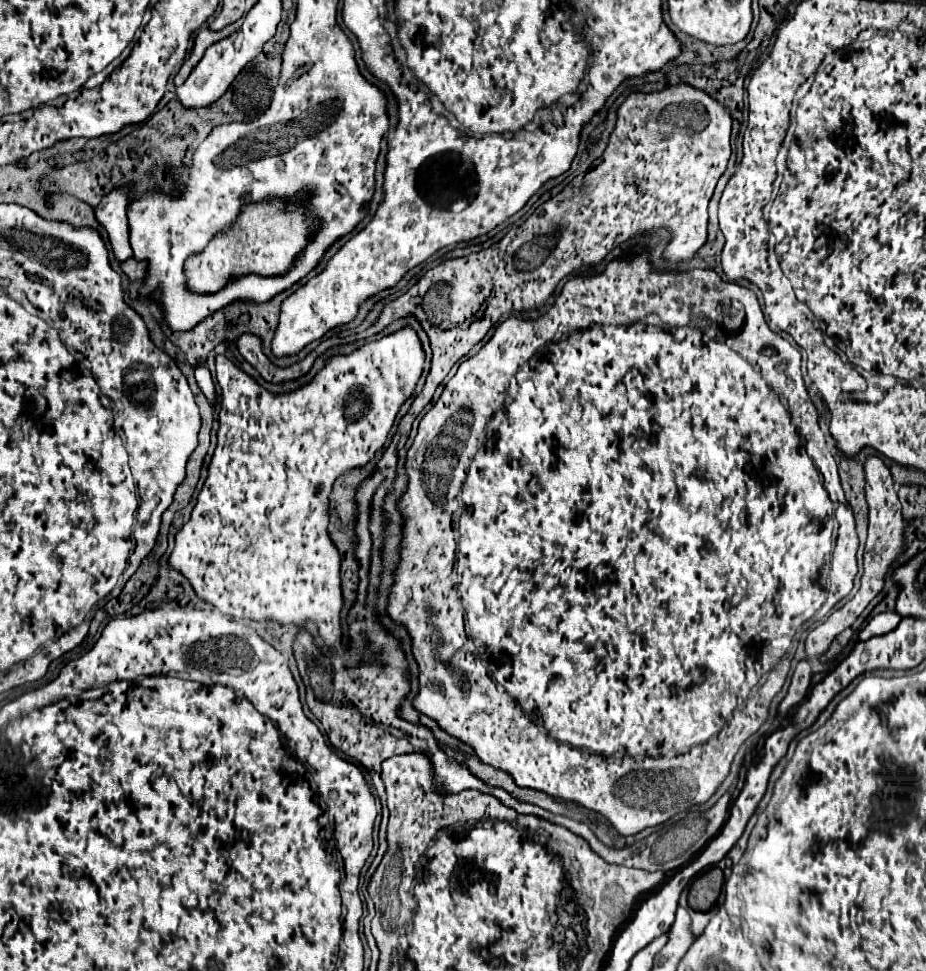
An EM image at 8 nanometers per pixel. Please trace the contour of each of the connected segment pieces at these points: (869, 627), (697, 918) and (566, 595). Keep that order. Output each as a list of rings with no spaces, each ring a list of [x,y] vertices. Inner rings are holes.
[[[897,612],[877,614],[877,616],[873,616],[873,618],[863,626],[863,630],[859,632],[859,640],[869,640],[869,638],[873,638],[873,636],[883,636],[883,634],[891,632],[891,630],[897,628],[899,620],[901,620],[901,616],[899,616]]]
[[[691,912],[689,914],[691,916],[691,932],[693,932],[693,936],[697,938],[703,930],[705,930],[705,926],[707,926],[707,922],[711,920],[711,916],[713,916],[713,912]]]
[[[645,248],[629,256],[629,260],[611,260],[601,274],[571,278],[563,286],[551,310],[541,314],[537,320],[521,320],[515,316],[507,318],[495,328],[489,342],[459,366],[457,374],[447,382],[441,398],[423,416],[417,438],[407,450],[405,470],[409,480],[405,494],[397,502],[397,510],[403,518],[403,538],[399,544],[401,558],[393,572],[395,582],[391,584],[387,602],[387,616],[405,626],[409,632],[413,642],[411,652],[419,666],[419,692],[411,702],[413,708],[433,718],[449,736],[469,744],[483,764],[507,772],[519,788],[541,790],[547,796],[593,810],[601,814],[619,832],[619,836],[635,836],[645,828],[659,826],[673,818],[679,810],[685,812],[689,806],[705,804],[717,792],[729,774],[739,746],[767,720],[769,704],[785,684],[789,664],[785,664],[785,658],[781,657],[793,656],[799,644],[799,641],[793,641],[795,635],[801,635],[801,628],[807,620],[823,620],[831,608],[851,592],[853,578],[857,574],[855,554],[859,546],[853,512],[841,490],[837,462],[827,450],[825,436],[819,430],[817,410],[803,384],[799,350],[769,330],[757,296],[749,288],[725,282],[713,269],[658,272],[651,268],[649,256],[650,251]],[[697,324],[705,324],[705,332]],[[707,334],[723,336],[725,342],[709,338]],[[461,422],[471,422],[469,436],[463,436]],[[467,444],[477,444],[479,450],[469,450]],[[435,456],[443,458],[439,466],[433,462]],[[461,488],[465,512],[459,518],[457,546],[453,512],[459,508]],[[453,564],[459,576],[459,586],[453,582]],[[465,614],[469,636],[483,660],[465,650]]]

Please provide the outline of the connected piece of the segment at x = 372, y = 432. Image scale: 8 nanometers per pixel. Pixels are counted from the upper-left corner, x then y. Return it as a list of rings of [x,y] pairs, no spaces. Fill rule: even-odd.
[[[403,328],[349,356],[331,358],[313,382],[293,394],[273,396],[231,360],[217,356],[217,382],[221,388],[217,448],[191,518],[177,534],[171,554],[171,566],[183,572],[201,600],[235,618],[279,620],[295,626],[311,620],[317,622],[325,644],[339,644],[343,598],[339,552],[327,536],[327,496],[337,476],[367,464],[385,444],[401,404],[411,396],[421,376],[423,364],[425,352],[417,334],[411,328]],[[243,434],[249,436],[247,452],[241,448]]]

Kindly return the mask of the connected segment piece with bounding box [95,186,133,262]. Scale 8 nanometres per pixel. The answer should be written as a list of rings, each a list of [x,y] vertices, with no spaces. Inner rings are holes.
[[[115,188],[95,208],[95,220],[107,230],[111,250],[119,262],[133,258],[133,250],[129,248],[129,230],[125,224],[125,204],[129,204],[127,198],[129,188]]]

